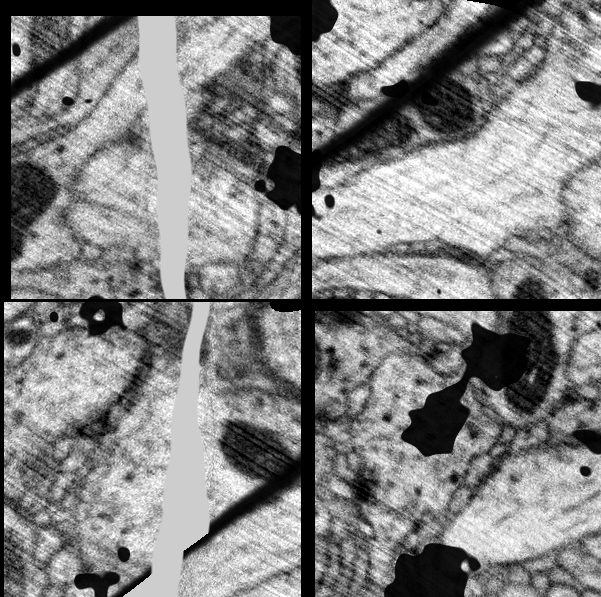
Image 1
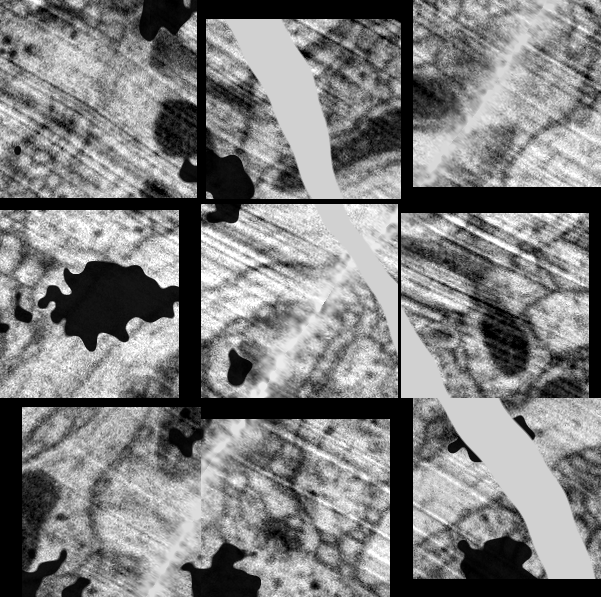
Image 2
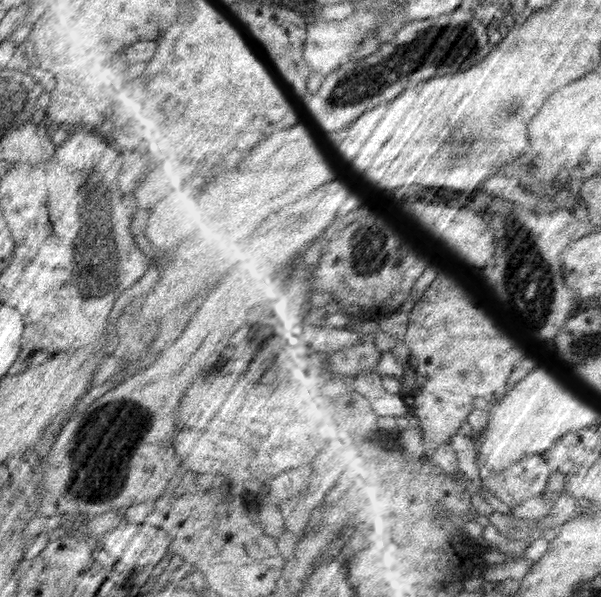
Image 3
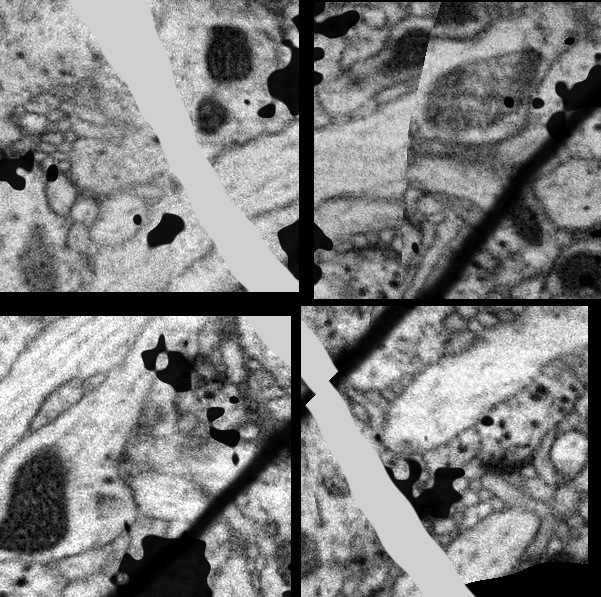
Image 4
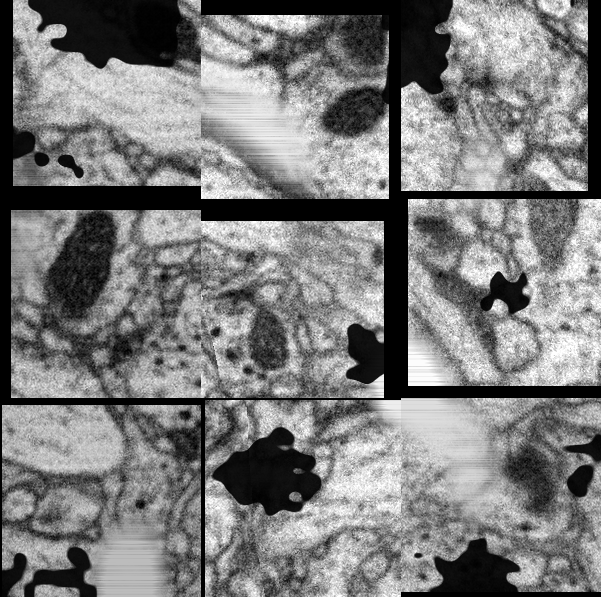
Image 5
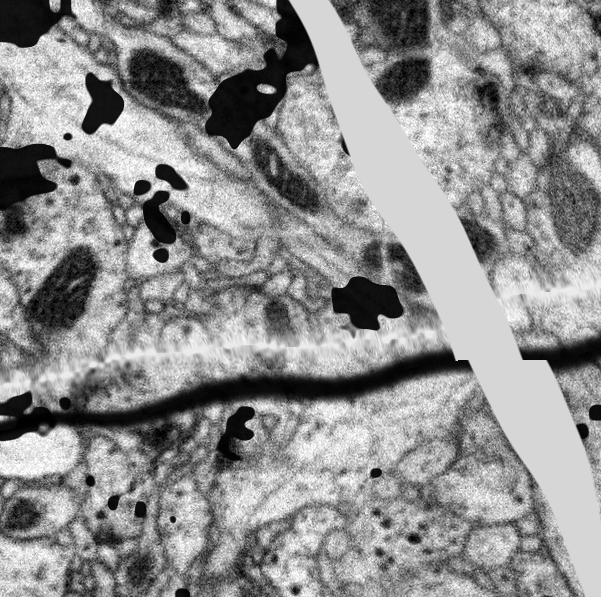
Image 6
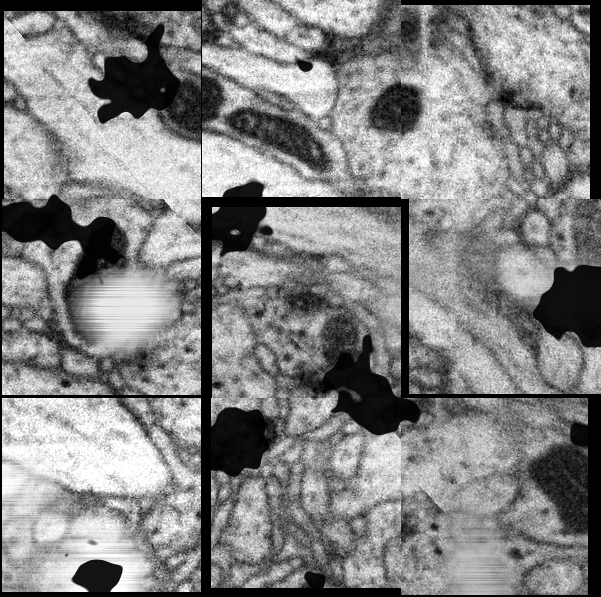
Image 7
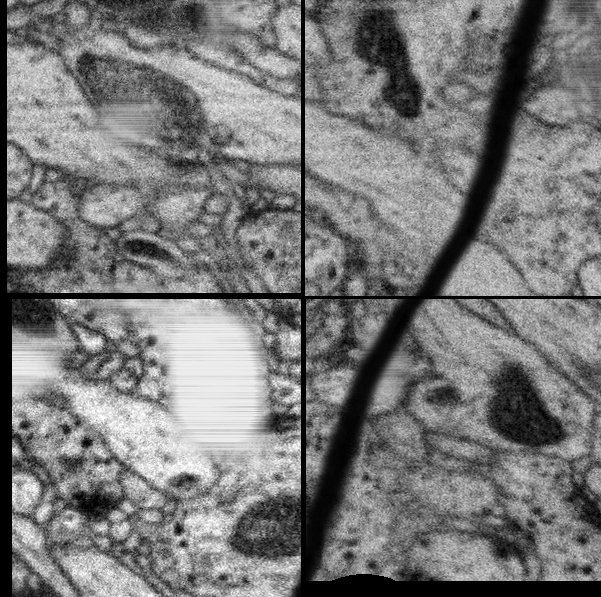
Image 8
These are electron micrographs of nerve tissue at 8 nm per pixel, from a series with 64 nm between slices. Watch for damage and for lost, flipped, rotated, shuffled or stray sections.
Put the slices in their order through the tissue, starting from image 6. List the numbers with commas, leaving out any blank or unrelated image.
6, 5, 7, 1, 3, 2, 4, 8

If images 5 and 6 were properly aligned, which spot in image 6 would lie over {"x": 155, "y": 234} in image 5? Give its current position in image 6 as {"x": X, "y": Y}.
{"x": 137, "y": 269}

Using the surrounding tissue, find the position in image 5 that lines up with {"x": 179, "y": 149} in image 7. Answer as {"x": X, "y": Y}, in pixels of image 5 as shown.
{"x": 147, "y": 72}

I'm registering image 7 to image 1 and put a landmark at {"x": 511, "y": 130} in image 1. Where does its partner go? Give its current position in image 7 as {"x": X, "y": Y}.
{"x": 138, "y": 128}

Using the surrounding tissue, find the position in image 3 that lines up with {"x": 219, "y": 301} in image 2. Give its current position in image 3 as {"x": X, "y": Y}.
{"x": 329, "y": 195}

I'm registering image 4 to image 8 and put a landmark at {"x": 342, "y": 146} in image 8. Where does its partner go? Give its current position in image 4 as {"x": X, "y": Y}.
{"x": 273, "y": 165}

